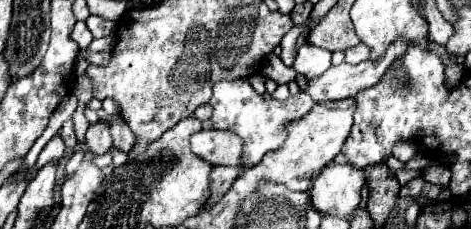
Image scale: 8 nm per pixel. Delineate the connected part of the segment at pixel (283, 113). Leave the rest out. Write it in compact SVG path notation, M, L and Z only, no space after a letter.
M236 79L236 81L218 81L212 87L212 107L214 107L214 115L212 115L212 125L214 129L230 129L232 133L240 135L240 139L246 145L246 167L250 165L258 165L260 157L264 157L264 153L278 149L284 143L284 135L286 135L286 125L292 121L302 119L312 107L314 101L310 99L308 93L298 93L292 95L286 101L264 101L248 82L248 79Z

